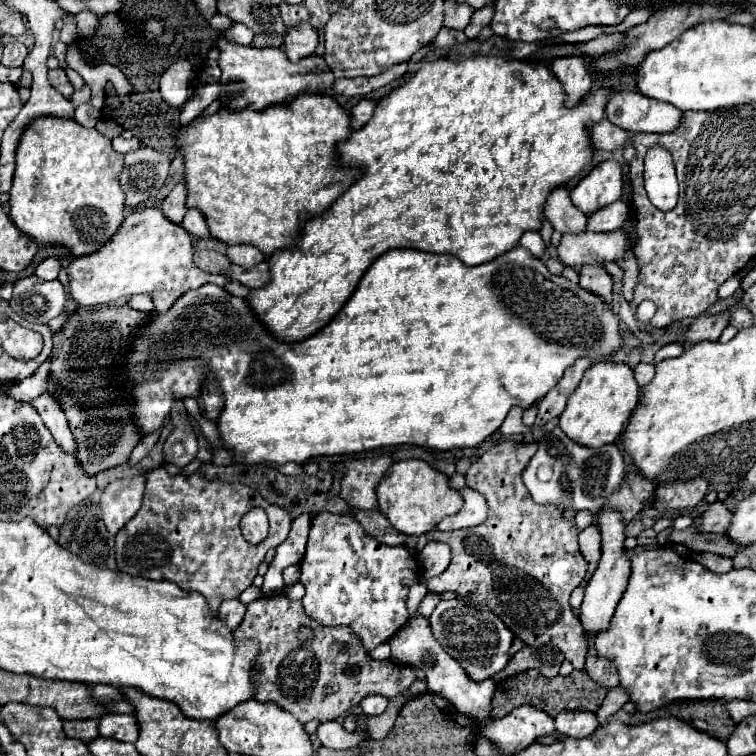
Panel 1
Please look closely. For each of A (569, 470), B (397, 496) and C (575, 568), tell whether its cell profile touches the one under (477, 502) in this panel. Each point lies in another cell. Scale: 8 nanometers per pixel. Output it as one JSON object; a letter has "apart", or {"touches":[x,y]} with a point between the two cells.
{"A":"apart","B":{"touches":[454,513]},"C":{"touches":[474,525]}}

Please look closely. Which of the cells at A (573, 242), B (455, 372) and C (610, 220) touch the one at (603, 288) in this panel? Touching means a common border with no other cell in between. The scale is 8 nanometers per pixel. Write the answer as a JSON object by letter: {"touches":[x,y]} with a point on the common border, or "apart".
{"A":{"touches":[590,263]},"B":{"touches":[594,293]},"C":"apart"}

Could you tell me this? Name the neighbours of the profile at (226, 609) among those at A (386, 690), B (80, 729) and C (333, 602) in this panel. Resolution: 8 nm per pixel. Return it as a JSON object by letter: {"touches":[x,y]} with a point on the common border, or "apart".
{"A":{"touches":[242,619]},"B":"apart","C":"apart"}

